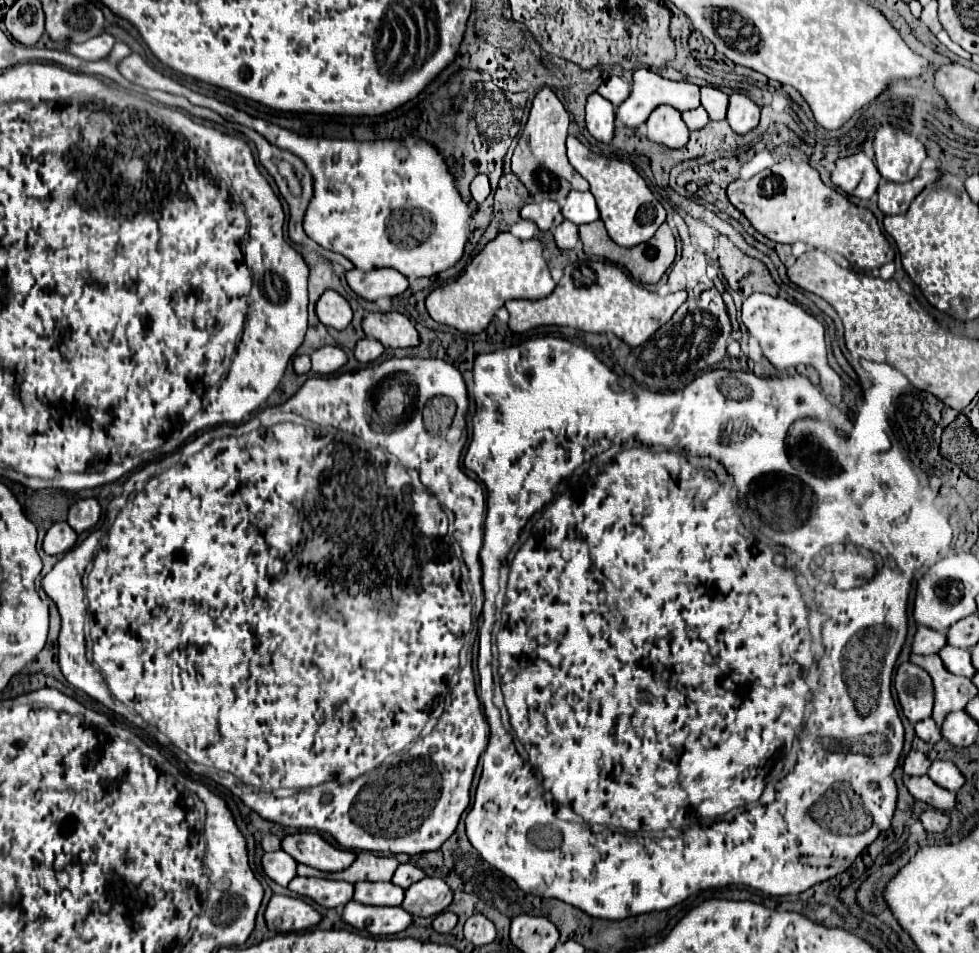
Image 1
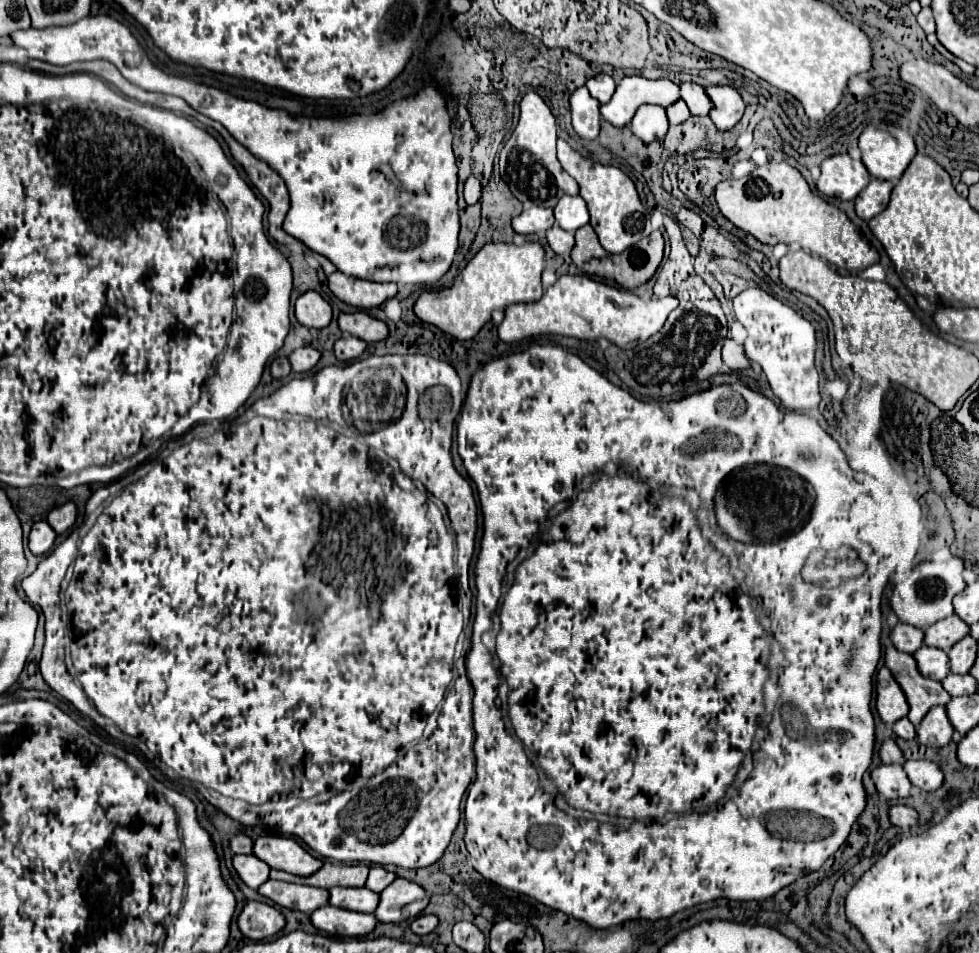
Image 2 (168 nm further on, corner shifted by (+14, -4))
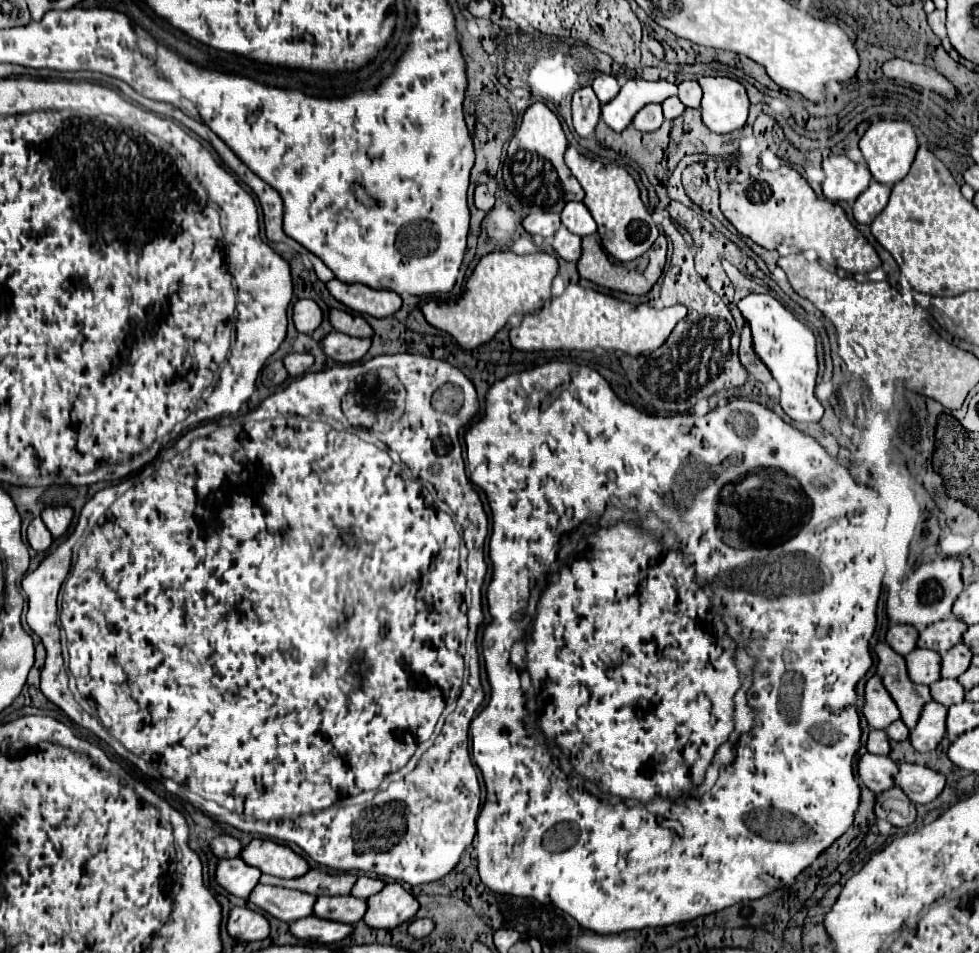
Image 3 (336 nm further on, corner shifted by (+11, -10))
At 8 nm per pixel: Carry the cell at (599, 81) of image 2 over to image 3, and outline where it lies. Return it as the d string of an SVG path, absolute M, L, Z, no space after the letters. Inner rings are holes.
M597 75L593 81L593 89L595 89L597 99L605 105L619 93L619 83L613 75Z

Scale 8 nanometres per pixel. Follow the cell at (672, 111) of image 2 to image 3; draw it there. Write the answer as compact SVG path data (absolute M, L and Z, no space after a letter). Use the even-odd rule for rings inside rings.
M669 97L669 99L665 99L665 101L661 103L661 107L663 107L663 115L665 115L665 119L669 119L669 121L681 117L683 111L687 109L677 97Z

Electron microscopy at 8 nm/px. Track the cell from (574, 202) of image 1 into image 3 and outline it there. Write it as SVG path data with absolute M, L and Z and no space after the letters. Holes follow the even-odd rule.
M569 201L565 205L565 209L561 211L561 223L575 235L579 237L585 237L585 235L591 235L597 231L597 225L595 225L595 219L591 217L589 209L579 203L579 201Z

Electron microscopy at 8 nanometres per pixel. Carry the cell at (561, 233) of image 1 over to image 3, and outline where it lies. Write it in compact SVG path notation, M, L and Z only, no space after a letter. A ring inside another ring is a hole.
M561 227L553 237L553 249L557 255L565 261L577 261L581 257L581 237L569 233L565 227Z

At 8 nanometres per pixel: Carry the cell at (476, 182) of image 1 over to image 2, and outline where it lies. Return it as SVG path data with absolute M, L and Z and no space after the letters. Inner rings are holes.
M468 177L466 185L464 185L464 199L466 199L466 203L474 205L474 203L480 201L480 197L482 197L482 185L480 185L480 181L476 177Z

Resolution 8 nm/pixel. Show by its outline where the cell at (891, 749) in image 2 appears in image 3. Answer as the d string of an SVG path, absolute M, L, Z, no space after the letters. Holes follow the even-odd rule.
M871 731L869 741L867 741L867 751L875 753L875 755L889 755L891 745L889 745L887 733L885 731Z

